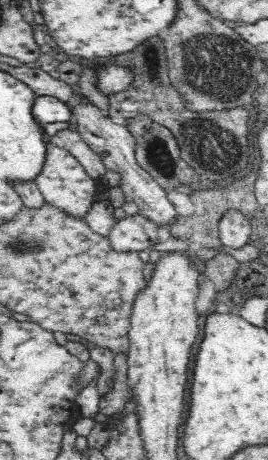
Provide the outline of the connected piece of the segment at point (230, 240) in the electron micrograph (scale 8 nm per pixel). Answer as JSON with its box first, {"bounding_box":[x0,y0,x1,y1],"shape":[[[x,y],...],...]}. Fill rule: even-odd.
{"bounding_box":[220,210,252,250],"shape":[[[227,210],[222,214],[220,224],[220,240],[224,246],[234,250],[241,249],[250,241],[252,235],[249,219],[238,210]]]}

